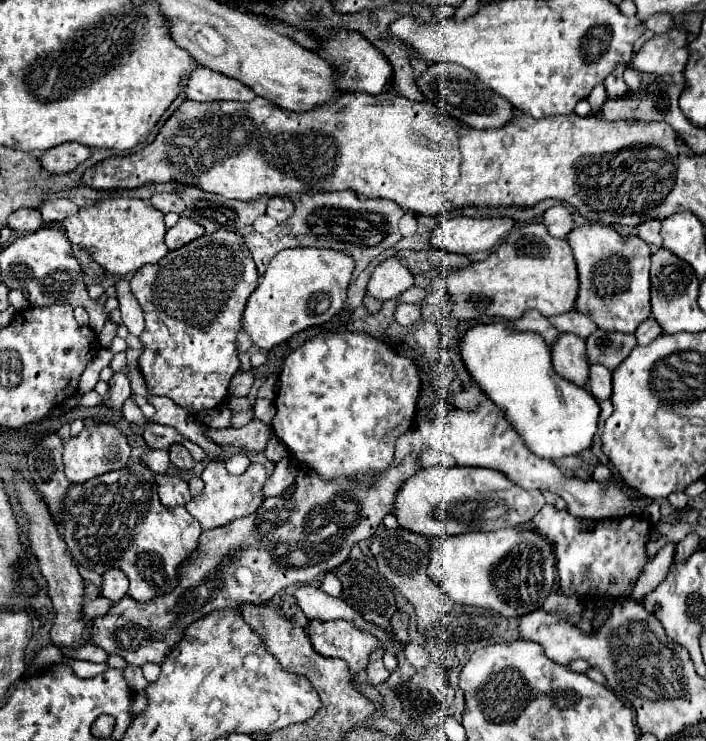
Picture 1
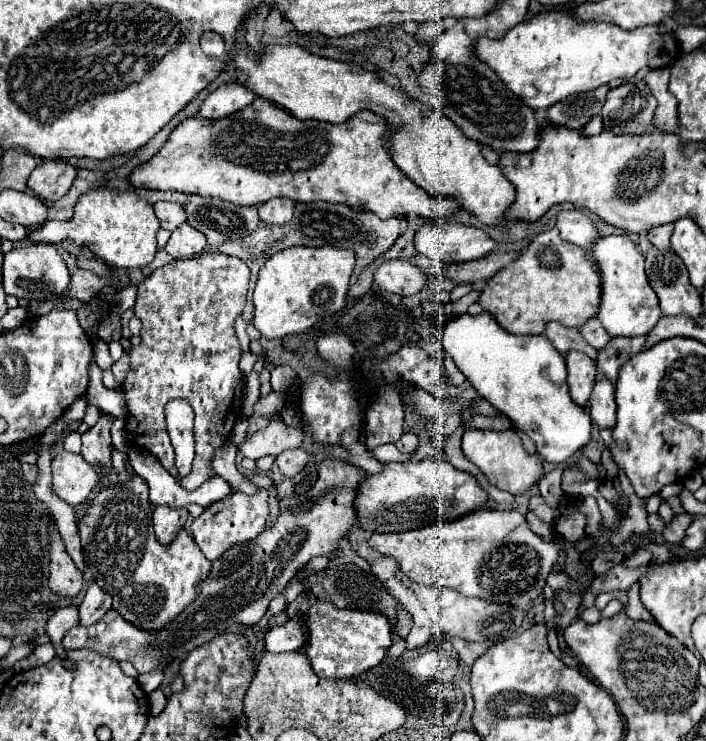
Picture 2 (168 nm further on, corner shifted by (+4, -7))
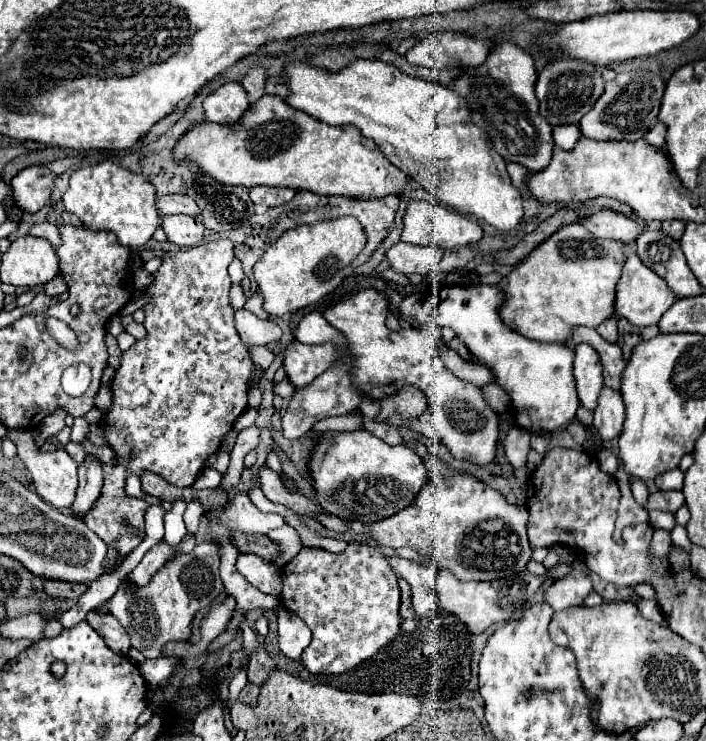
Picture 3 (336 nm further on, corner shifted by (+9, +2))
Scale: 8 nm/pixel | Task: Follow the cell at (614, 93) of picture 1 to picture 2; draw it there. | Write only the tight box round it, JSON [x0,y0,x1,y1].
[602,82,656,134]

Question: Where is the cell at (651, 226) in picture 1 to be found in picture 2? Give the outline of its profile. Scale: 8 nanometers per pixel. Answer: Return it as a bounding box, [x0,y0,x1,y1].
[646,224,672,250]

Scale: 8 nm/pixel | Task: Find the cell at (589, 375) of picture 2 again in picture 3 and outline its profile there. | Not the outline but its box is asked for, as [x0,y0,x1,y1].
[573,343,603,411]

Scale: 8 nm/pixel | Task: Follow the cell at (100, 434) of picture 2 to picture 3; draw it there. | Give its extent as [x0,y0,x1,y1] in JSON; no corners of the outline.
[71,455,103,517]

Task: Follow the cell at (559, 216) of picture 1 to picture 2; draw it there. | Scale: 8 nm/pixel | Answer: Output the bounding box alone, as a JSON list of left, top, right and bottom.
[556,210,600,248]

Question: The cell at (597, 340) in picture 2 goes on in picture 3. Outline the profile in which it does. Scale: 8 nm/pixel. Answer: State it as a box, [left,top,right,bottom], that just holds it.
[597,317,619,343]

